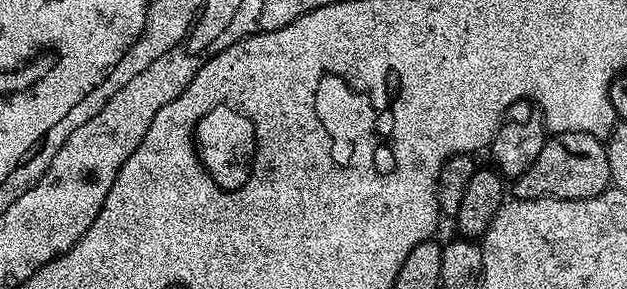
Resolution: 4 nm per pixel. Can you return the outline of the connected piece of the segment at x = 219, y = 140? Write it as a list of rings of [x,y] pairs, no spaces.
[[[219,104],[203,115],[195,126],[197,155],[200,164],[219,188],[231,191],[243,188],[251,176],[251,163],[255,157],[255,127],[238,107]]]

